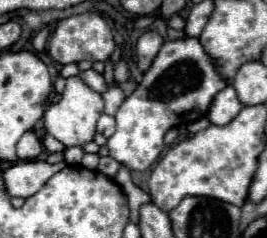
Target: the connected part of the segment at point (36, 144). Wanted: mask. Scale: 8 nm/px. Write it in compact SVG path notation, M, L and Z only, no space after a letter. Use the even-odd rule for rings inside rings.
M29 130L21 136L21 140L17 144L17 158L19 160L35 160L35 158L39 158L41 150L43 150L43 144L41 144L39 136L33 130Z

